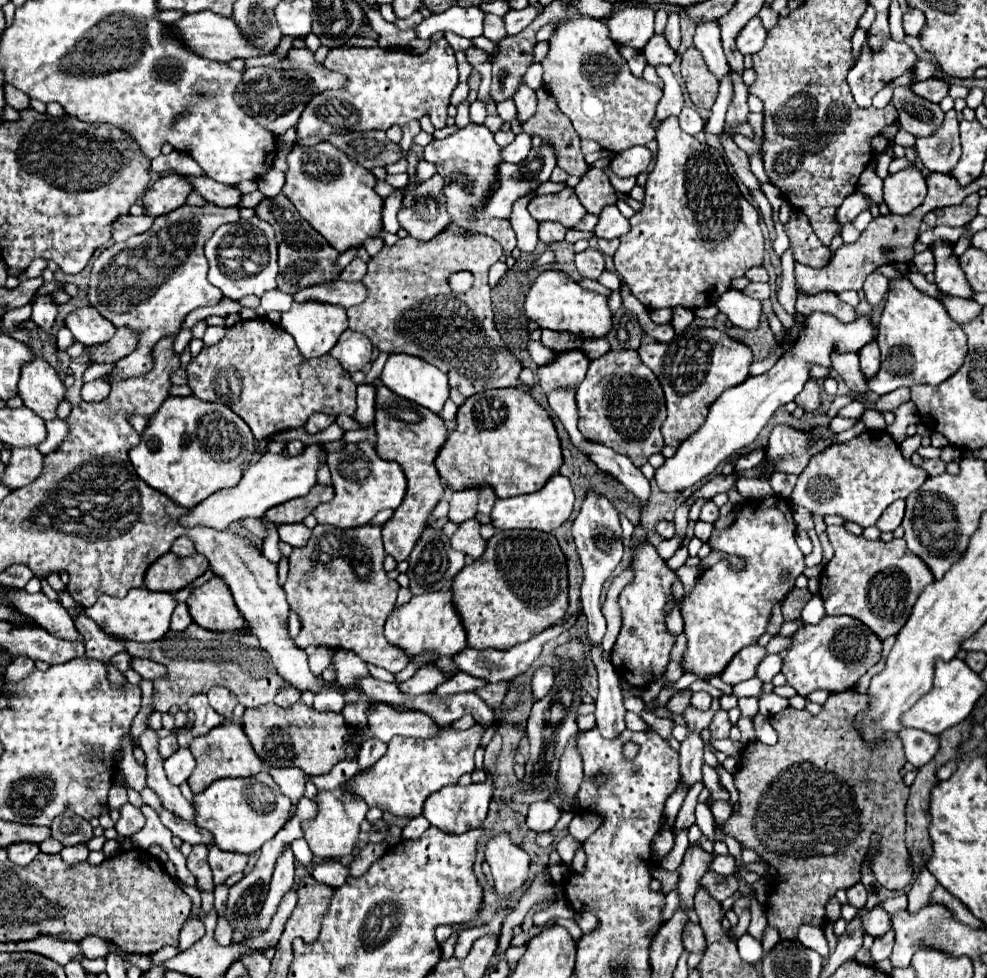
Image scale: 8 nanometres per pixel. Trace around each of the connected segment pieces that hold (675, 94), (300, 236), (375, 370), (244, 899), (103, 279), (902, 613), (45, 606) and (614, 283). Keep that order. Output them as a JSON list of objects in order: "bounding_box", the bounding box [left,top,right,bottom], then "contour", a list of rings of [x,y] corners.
[{"bounding_box":[652,66,684,126],"contour":[[[656,66],[656,72],[658,76],[664,80],[664,96],[658,104],[658,114],[656,118],[652,120],[652,124],[656,126],[660,120],[668,118],[668,116],[678,116],[682,106],[684,106],[684,92],[682,92],[682,86],[678,84],[678,80],[674,78],[672,70],[666,68],[666,66]]]},{"bounding_box":[256,194,338,294],"contour":[[[284,194],[264,198],[256,206],[256,214],[268,220],[276,232],[278,264],[280,264],[278,290],[286,294],[296,294],[300,288],[308,288],[312,284],[320,284],[336,276],[334,262],[338,258],[338,252],[332,252],[332,248],[328,248],[328,242],[312,226],[306,224],[306,220],[300,216],[300,212],[296,212],[296,208],[292,208],[292,202]]]},{"bounding_box":[363,352,389,384],"contour":[[[385,352],[379,353],[377,359],[372,362],[370,371],[366,374],[366,378],[363,382],[364,384],[371,383],[380,376],[388,356],[389,354],[386,354]]]},{"bounding_box":[226,796,318,932],"contour":[[[306,796],[300,798],[298,804],[296,804],[296,812],[294,812],[294,816],[288,820],[288,824],[284,824],[284,828],[282,828],[272,840],[268,840],[268,844],[264,844],[264,846],[260,848],[260,858],[258,858],[256,866],[252,868],[252,872],[246,874],[238,884],[234,884],[234,886],[230,888],[230,896],[228,896],[228,902],[226,902],[226,920],[234,926],[236,932],[246,932],[246,930],[250,930],[250,928],[246,928],[248,922],[242,924],[242,920],[256,920],[256,916],[260,914],[260,908],[262,908],[262,904],[264,904],[264,900],[266,900],[266,896],[268,896],[268,884],[270,884],[270,880],[272,880],[272,872],[274,872],[276,860],[282,856],[282,852],[284,852],[294,840],[298,840],[298,838],[304,836],[302,824],[304,824],[306,818],[312,820],[312,818],[316,816],[316,810],[318,810],[318,802],[316,802],[314,798],[306,798]]]},{"bounding_box":[88,202,240,380],"contour":[[[212,202],[204,206],[180,206],[178,210],[158,216],[148,232],[120,244],[110,244],[100,252],[92,264],[88,298],[116,328],[128,326],[140,332],[136,350],[118,360],[114,370],[104,376],[106,380],[114,374],[138,376],[150,372],[154,344],[166,334],[180,332],[180,324],[194,308],[220,302],[222,292],[206,280],[208,260],[204,256],[204,242],[220,224],[236,220],[240,220],[238,208],[222,208]]]},{"bounding_box":[820,526,934,640],"contour":[[[828,526],[826,534],[834,548],[834,558],[826,564],[826,568],[820,574],[820,598],[824,600],[826,614],[830,616],[848,614],[852,618],[858,618],[868,628],[872,628],[882,640],[888,638],[890,634],[898,634],[900,628],[906,624],[910,610],[916,604],[922,590],[934,582],[932,572],[928,572],[926,564],[922,564],[916,554],[908,552],[904,540],[870,542],[864,536],[854,536],[846,532],[842,526]]]},{"bounding_box":[16,590,84,642],"contour":[[[22,590],[20,596],[16,596],[16,608],[20,608],[20,612],[32,618],[38,626],[52,632],[52,636],[68,642],[84,642],[84,636],[76,630],[62,604],[50,600],[44,592],[28,594]]]},{"bounding_box":[598,270,620,290],"contour":[[[604,270],[604,272],[600,274],[598,282],[600,282],[602,286],[610,288],[610,290],[618,290],[618,288],[620,288],[620,276],[618,276],[616,272],[612,272],[612,270]]]}]

